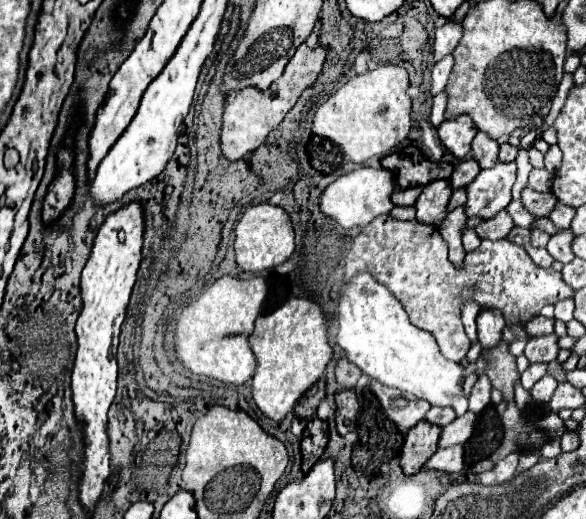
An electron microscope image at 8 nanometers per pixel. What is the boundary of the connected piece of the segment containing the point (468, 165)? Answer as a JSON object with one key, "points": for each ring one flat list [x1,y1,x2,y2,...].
{"points":[[470,158,470,160,462,160,462,162,458,162,458,164,454,166,454,172,452,172,452,176,448,178,448,184,450,184,452,190,464,188,464,186,468,186,468,184,476,178,478,172,480,172,480,168,478,168,478,164,476,164,472,158]]}

